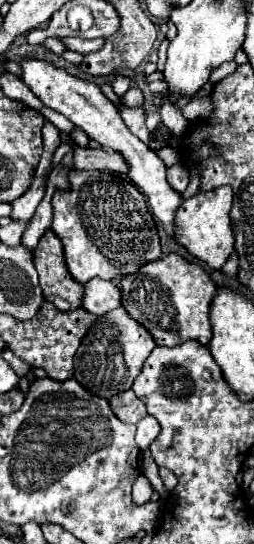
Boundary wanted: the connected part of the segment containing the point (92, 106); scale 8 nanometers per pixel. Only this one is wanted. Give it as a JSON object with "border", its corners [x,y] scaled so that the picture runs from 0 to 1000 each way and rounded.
{"border":[[[106,105],[75,112],[83,123],[83,149],[169,186],[177,197],[217,200],[224,208],[256,211],[280,226],[319,233],[358,256],[374,256],[398,270],[437,270],[445,278],[476,281],[492,300],[508,300],[500,325],[547,344],[547,351],[571,358],[602,395],[634,406],[642,425],[689,439],[689,392],[720,373],[720,358],[689,351],[657,333],[657,307],[650,300],[610,285],[594,270],[579,270],[547,252],[531,252],[508,233],[484,226],[461,197],[398,171],[398,164],[335,145],[311,145],[295,138],[272,138],[248,123],[224,123],[177,108]]]}

